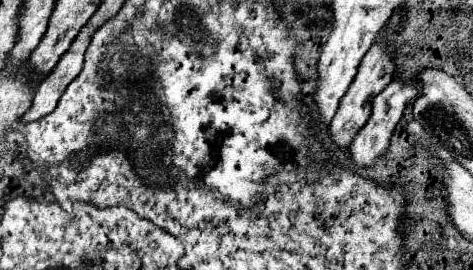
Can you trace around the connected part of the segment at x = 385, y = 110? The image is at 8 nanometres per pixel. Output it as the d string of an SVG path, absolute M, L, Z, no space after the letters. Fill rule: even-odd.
M394 77L392 83L380 95L374 97L374 101L372 101L372 115L370 115L368 123L358 131L358 135L354 137L354 141L350 145L350 155L352 155L352 161L356 165L372 165L372 163L376 163L382 157L382 153L386 153L388 141L390 141L398 121L402 119L402 113L404 113L408 101L412 101L416 95L418 95L416 87L412 87L408 83L400 83L400 79Z

